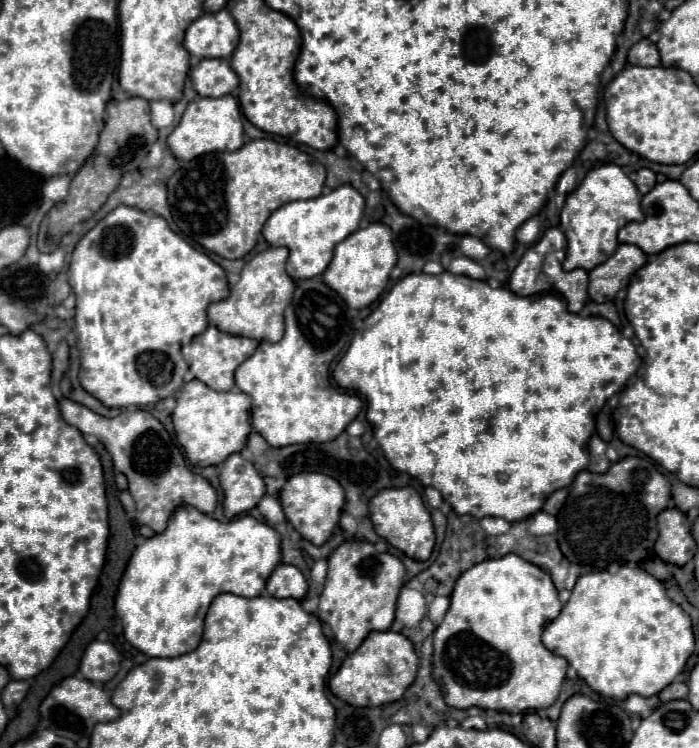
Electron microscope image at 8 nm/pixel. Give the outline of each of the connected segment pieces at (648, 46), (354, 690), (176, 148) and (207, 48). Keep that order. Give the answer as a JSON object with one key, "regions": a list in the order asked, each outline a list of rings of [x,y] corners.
{"regions":[[[[643,38],[641,42],[631,46],[627,64],[629,66],[659,66],[659,50],[657,50],[657,46],[649,38]]],[[[369,632],[363,644],[351,652],[337,674],[329,680],[329,688],[335,696],[349,702],[351,706],[381,706],[399,700],[409,684],[415,680],[419,658],[407,636],[401,632]]],[[[227,94],[221,98],[199,98],[189,102],[179,124],[169,134],[167,144],[173,156],[181,160],[193,160],[201,154],[217,150],[239,150],[245,144],[245,136],[243,136],[243,122],[237,98]]],[[[227,8],[215,14],[201,14],[185,32],[185,48],[197,58],[229,58],[239,44],[239,28]]]]}

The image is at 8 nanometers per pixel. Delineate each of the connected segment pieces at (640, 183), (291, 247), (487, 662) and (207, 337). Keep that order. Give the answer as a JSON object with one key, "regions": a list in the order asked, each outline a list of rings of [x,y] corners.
{"regions":[[[[641,168],[641,170],[637,172],[635,184],[637,184],[637,188],[639,188],[641,194],[647,194],[647,192],[655,186],[655,172],[649,170],[649,168]]],[[[343,184],[331,190],[329,194],[321,194],[317,198],[283,204],[265,222],[263,236],[271,246],[285,246],[289,250],[285,268],[293,280],[315,278],[323,274],[325,268],[329,266],[335,244],[339,244],[359,228],[363,210],[365,210],[363,196],[351,184]]],[[[517,554],[483,560],[463,572],[451,594],[451,606],[433,632],[433,678],[447,696],[447,704],[453,708],[493,708],[509,714],[549,708],[559,696],[569,664],[543,646],[541,634],[559,612],[561,602],[551,576]]],[[[213,324],[201,332],[199,336],[195,336],[190,343],[182,348],[182,355],[186,362],[189,363],[189,370],[195,374],[197,380],[205,382],[209,388],[213,390],[231,390],[235,386],[233,382],[233,374],[235,368],[245,362],[251,352],[255,352],[255,348],[259,346],[257,340],[253,338],[243,338],[243,336],[233,336],[227,332],[221,332],[219,328],[215,328]]]]}

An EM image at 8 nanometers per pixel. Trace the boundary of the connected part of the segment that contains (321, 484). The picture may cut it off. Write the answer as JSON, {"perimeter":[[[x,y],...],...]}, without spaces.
{"perimeter":[[[321,472],[295,474],[285,482],[281,490],[281,506],[287,520],[303,538],[313,542],[315,546],[321,546],[331,538],[333,528],[337,526],[339,516],[343,512],[343,504],[345,504],[345,494],[341,484],[335,478]]]}

